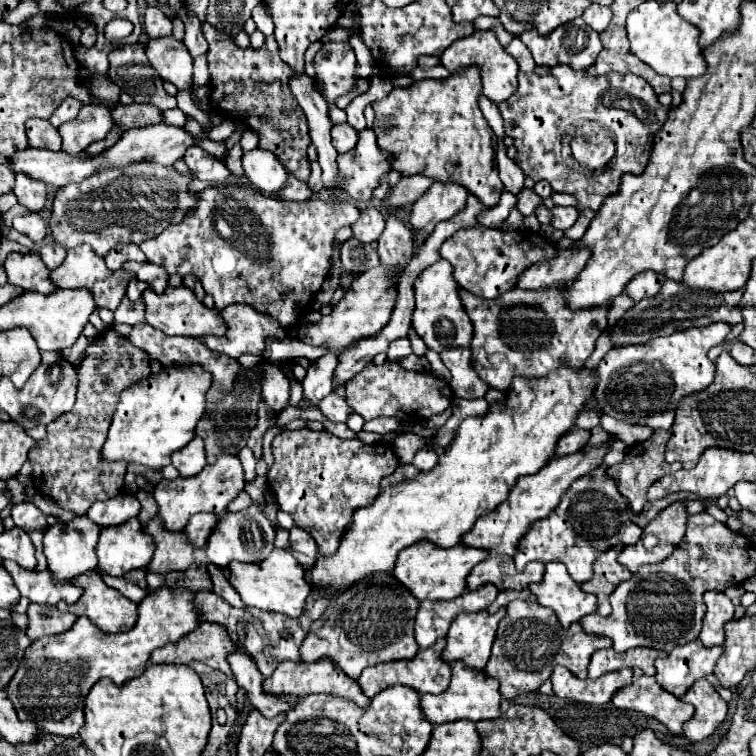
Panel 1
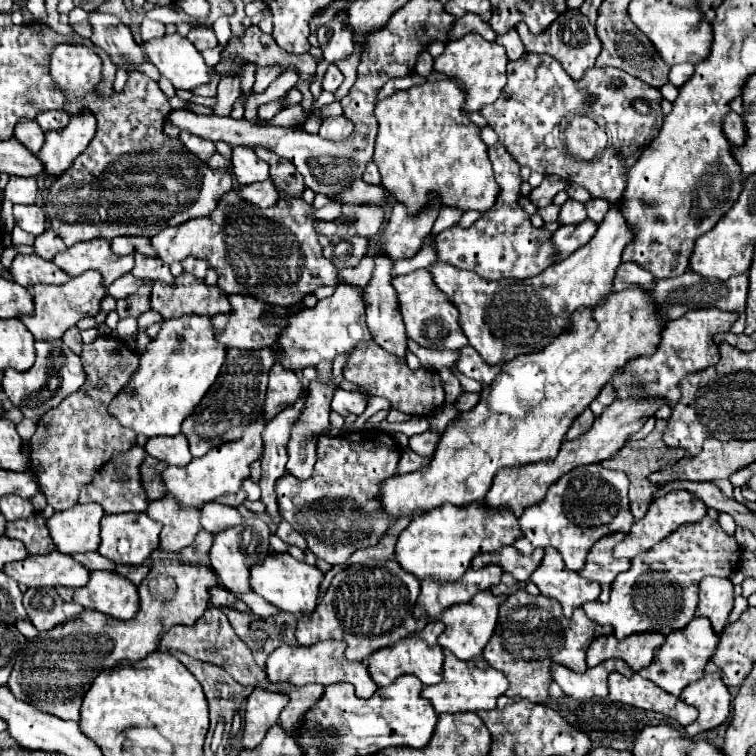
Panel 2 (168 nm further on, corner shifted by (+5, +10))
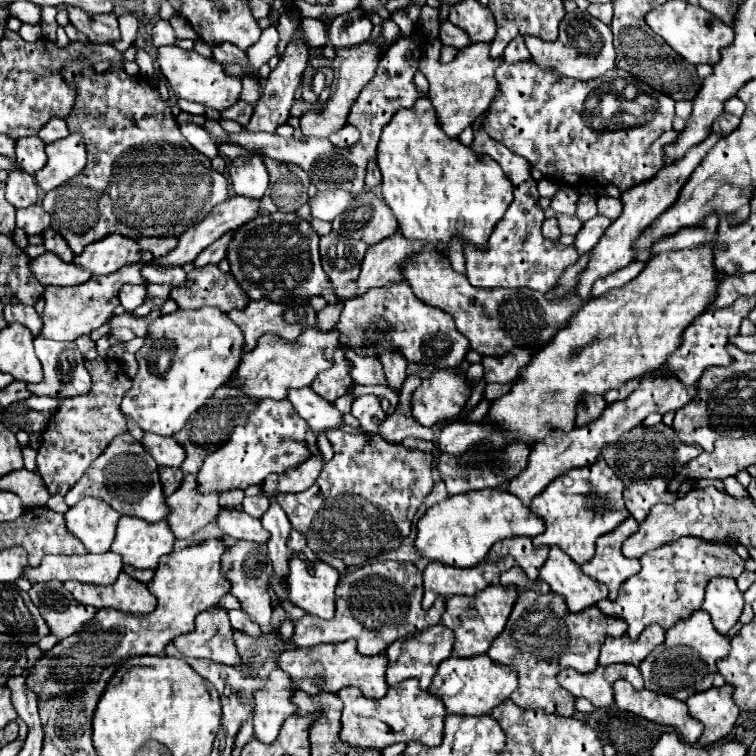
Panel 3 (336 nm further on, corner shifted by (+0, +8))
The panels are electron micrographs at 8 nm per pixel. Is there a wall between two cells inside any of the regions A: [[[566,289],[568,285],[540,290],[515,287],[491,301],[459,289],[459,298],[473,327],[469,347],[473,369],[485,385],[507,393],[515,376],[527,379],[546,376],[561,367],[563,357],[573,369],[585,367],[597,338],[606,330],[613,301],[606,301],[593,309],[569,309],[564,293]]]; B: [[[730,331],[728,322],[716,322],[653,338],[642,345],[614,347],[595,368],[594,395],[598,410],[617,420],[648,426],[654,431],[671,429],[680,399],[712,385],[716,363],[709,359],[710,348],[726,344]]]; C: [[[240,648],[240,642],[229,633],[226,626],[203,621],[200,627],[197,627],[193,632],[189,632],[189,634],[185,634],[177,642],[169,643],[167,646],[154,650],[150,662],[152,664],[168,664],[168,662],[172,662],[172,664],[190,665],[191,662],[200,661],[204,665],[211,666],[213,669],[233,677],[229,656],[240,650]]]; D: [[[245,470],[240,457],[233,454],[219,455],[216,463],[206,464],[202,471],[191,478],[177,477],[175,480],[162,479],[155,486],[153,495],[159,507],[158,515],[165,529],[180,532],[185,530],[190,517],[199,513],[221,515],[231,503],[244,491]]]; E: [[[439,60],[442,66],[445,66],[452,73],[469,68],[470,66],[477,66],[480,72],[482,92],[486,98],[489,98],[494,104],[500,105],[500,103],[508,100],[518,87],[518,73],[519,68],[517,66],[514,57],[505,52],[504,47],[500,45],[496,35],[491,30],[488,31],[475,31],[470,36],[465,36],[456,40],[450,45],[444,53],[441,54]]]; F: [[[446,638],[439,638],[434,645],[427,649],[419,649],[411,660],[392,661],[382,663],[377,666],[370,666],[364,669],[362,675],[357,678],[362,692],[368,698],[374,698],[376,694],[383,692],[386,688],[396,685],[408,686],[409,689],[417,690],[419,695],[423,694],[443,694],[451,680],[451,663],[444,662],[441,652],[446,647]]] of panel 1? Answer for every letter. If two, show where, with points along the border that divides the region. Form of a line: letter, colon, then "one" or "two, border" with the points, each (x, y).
A: one
B: one
C: one
D: one
E: one
F: one

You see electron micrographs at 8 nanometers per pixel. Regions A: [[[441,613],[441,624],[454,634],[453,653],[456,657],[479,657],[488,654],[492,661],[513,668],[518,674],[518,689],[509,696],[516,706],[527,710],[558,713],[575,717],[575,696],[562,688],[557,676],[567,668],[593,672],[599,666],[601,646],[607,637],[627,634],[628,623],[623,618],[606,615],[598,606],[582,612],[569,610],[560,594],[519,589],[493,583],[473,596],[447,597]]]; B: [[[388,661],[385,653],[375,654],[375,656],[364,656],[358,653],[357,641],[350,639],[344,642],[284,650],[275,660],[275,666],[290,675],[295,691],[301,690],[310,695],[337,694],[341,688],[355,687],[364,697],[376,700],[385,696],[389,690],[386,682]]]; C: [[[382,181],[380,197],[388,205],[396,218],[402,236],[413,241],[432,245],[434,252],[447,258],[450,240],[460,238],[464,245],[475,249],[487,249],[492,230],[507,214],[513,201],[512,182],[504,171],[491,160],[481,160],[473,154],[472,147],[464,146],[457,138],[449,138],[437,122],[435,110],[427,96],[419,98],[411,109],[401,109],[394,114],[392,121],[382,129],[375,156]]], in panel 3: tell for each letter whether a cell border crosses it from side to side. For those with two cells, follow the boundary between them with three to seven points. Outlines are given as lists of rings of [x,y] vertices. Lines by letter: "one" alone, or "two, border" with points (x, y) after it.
A: two, border (519, 589), (505, 626), (491, 642), (487, 653)
B: one
C: one

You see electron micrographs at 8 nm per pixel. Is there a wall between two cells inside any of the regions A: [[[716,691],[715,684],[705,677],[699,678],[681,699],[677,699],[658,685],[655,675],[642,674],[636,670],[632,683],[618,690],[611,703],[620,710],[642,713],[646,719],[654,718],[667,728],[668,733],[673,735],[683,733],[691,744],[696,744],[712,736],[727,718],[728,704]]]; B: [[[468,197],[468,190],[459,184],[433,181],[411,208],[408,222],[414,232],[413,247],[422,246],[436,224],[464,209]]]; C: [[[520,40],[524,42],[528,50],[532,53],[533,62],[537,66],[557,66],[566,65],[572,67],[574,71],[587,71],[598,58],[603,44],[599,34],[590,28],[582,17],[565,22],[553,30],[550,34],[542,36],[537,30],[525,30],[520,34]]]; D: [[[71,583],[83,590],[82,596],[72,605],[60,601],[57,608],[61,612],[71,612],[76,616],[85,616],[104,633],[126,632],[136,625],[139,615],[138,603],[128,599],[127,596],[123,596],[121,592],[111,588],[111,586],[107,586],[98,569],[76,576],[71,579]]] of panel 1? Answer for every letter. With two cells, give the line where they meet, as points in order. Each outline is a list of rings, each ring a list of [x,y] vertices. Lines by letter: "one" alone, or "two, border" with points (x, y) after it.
A: two, border (680, 699), (688, 702), (694, 708), (691, 718), (682, 726), (683, 732)
B: one
C: one
D: one

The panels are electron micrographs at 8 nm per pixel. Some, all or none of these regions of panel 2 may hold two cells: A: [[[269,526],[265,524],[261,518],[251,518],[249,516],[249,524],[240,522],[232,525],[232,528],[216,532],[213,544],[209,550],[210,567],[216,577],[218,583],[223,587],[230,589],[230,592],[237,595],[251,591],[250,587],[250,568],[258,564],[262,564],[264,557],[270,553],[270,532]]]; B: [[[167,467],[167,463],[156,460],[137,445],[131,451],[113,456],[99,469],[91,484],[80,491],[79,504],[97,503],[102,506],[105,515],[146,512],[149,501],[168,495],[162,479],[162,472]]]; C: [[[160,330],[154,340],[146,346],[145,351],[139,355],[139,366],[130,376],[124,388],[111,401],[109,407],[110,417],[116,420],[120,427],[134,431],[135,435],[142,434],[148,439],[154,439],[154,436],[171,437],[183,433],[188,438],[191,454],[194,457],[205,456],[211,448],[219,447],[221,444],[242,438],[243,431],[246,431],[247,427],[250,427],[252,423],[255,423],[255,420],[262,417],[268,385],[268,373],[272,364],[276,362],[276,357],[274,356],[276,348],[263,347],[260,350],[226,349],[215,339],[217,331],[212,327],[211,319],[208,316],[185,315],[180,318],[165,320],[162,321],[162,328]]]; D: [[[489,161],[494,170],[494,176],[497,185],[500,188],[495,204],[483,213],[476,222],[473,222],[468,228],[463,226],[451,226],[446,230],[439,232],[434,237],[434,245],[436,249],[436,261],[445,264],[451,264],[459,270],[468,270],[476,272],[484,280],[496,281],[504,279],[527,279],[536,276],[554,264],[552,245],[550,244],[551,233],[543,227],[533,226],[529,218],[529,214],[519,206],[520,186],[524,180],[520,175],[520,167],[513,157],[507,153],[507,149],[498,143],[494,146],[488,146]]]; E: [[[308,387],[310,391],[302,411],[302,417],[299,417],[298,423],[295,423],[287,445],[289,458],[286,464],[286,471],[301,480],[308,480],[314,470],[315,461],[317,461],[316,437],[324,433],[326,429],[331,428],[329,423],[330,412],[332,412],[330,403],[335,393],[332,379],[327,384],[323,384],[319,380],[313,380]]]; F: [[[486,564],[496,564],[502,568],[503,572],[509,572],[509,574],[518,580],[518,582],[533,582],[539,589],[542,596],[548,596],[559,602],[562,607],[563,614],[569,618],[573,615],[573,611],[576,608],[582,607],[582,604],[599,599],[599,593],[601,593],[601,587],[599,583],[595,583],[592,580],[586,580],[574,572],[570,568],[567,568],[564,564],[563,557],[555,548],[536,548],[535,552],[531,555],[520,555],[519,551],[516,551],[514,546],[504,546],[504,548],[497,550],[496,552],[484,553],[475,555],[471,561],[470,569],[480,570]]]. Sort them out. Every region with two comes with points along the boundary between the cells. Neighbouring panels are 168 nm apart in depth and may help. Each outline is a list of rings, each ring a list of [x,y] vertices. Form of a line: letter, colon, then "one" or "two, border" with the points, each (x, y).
A: one
B: two, border (147, 454), (138, 467), (139, 485), (150, 500)
C: two, border (226, 349), (224, 359), (214, 382), (194, 410), (182, 422), (182, 432)
D: one
E: one
F: two, border (544, 549), (540, 562), (530, 574), (530, 580)

